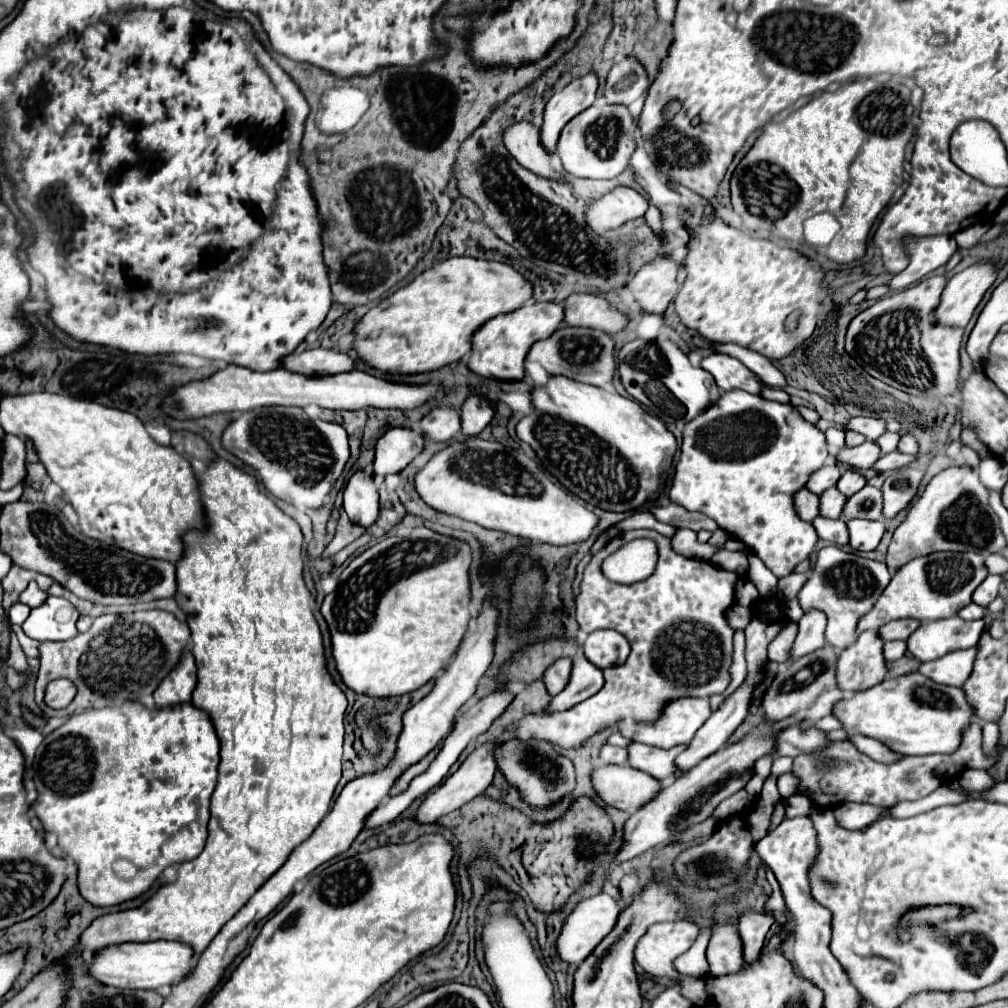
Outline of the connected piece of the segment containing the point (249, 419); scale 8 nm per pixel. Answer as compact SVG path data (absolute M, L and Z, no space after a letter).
M258 407L242 413L222 435L222 447L256 469L262 485L298 509L318 509L340 477L348 457L348 437L338 423L310 419L300 407Z

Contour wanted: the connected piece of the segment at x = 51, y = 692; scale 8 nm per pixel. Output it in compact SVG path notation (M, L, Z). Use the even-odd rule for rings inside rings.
M54 679L48 687L46 687L46 695L44 701L48 707L52 709L64 709L72 703L76 695L76 687L70 685L68 679Z

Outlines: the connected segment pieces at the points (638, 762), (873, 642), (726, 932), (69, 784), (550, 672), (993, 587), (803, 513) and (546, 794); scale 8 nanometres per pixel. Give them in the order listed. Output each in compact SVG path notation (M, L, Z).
M630 743L626 747L628 751L628 763L634 769L640 769L654 779L672 779L670 771L674 771L674 759L678 753L684 751L684 745L674 745L670 749L650 747L644 743Z
M864 631L848 649L838 657L836 687L842 691L860 691L880 683L886 677L884 667L884 641L876 631Z
M720 925L710 937L706 953L710 963L710 975L718 977L726 973L736 973L744 965L742 939L736 925Z
M128 701L120 707L98 709L98 711L90 711L88 715L74 715L68 719L66 725L58 727L54 733L44 737L42 745L36 751L34 763L32 763L34 785L38 791L38 797L32 803L32 809L36 811L42 827L46 831L58 835L58 845L64 849L64 855L74 859L74 863L78 865L78 889L80 889L80 895L90 905L112 907L112 905L120 905L124 901L136 899L152 887L152 883L158 879L158 875L166 867L176 865L180 861L190 861L202 853L206 835L208 835L206 827L208 827L208 819L210 819L210 797L218 783L218 761L220 761L218 749L220 749L220 743L218 743L214 727L210 723L210 717L204 711L198 711L192 703L174 705L174 707L166 707L166 709L146 709L140 703Z
M562 657L562 659L556 659L544 671L542 681L544 681L550 695L556 695L558 691L562 691L562 687L566 687L566 679L570 679L570 667L572 667L572 659Z
M988 575L986 579L984 579L984 583L982 585L978 585L978 589L974 591L974 603L978 603L978 605L990 605L994 599L996 599L996 595L998 595L998 587L1000 587L1000 583L1002 583L1002 577L1000 575Z
M802 489L796 495L796 511L804 521L814 521L820 517L820 497L810 493L808 489Z
M512 737L494 749L494 757L496 757L498 769L506 777L506 781L520 793L522 801L528 803L536 811L542 811L542 809L548 809L548 807L560 803L576 787L576 771L574 771L572 761L568 757L564 757L562 753L558 753L558 749L554 749L548 741L542 741L542 739L522 741L522 739Z

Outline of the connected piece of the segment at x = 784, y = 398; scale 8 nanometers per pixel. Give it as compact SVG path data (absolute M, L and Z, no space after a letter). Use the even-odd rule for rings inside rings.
M764 385L764 387L762 387L762 397L770 399L770 401L778 401L778 403L790 403L790 397L788 397L788 393L784 393L782 389L768 387L768 385Z

